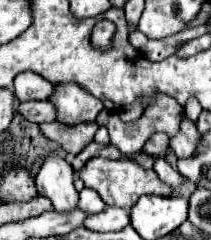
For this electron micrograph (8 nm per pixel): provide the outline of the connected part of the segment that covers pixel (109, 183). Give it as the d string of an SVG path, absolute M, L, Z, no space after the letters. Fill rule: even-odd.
M123 156L119 160L93 158L81 168L79 178L85 182L87 188L93 188L107 206L117 206L117 208L125 208L125 210L129 210L143 194L157 194L157 196L173 194L173 190L167 184L163 184L153 170L141 168L133 158L127 158L127 156Z

